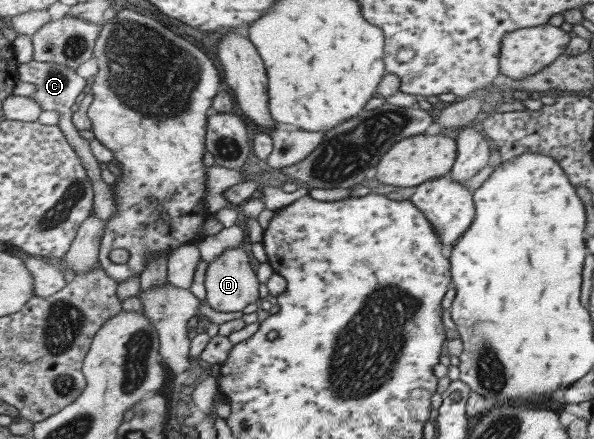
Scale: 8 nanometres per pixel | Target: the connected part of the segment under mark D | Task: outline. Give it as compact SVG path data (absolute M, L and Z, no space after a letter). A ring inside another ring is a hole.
M241 247L224 249L221 254L213 258L213 262L206 267L204 277L205 301L206 304L217 312L241 312L241 309L249 303L258 299L255 273L251 269L247 254Z

